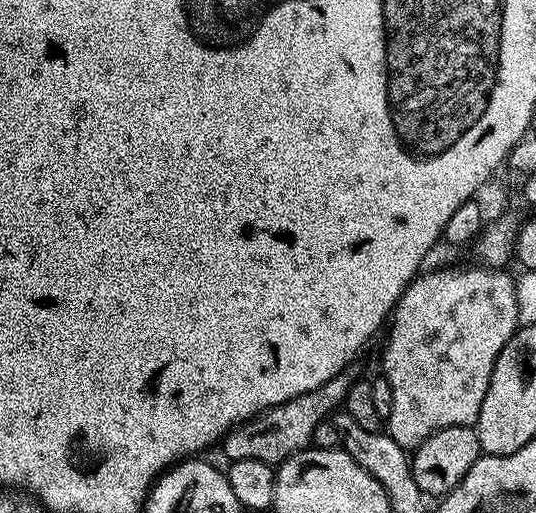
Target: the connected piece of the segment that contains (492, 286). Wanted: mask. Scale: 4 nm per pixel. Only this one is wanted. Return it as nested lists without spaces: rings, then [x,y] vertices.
[[[477,267],[478,269],[438,269],[435,273],[423,272],[410,282],[410,286],[402,292],[402,298],[394,306],[392,316],[388,321],[388,330],[390,334],[386,337],[386,350],[382,353],[381,372],[388,379],[392,387],[392,411],[388,418],[388,432],[390,438],[400,447],[407,451],[413,451],[418,448],[428,435],[440,431],[444,427],[453,425],[473,426],[480,415],[480,407],[484,403],[484,395],[488,395],[488,383],[492,379],[492,367],[496,367],[496,359],[500,351],[508,343],[510,336],[520,328],[517,319],[517,301],[515,278],[506,274],[505,268],[492,269],[489,267]]]

